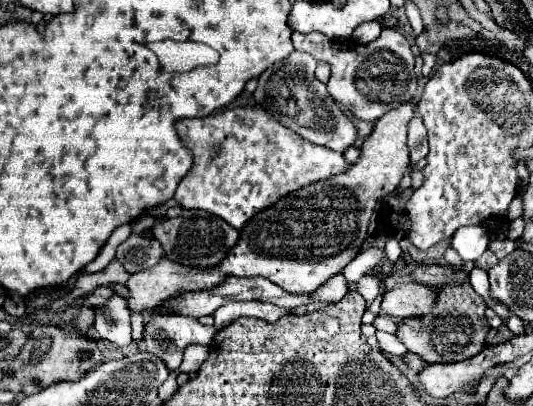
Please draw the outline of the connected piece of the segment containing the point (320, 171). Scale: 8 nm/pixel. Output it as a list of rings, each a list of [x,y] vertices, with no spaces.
[[[230,108],[224,112],[210,114],[206,118],[184,118],[176,122],[176,132],[182,144],[194,156],[192,168],[176,188],[176,202],[182,208],[198,208],[216,214],[236,230],[240,230],[244,222],[250,220],[256,212],[264,210],[266,206],[272,206],[278,198],[286,196],[288,192],[298,190],[304,184],[340,174],[350,166],[340,152],[328,150],[326,146],[316,146],[312,142],[304,142],[304,138],[284,128],[264,108]]]

